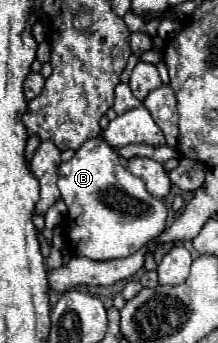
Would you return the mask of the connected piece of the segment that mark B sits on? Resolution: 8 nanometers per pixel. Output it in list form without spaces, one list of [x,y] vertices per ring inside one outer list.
[[[98,136],[84,142],[72,160],[60,164],[58,188],[68,206],[68,240],[74,254],[92,260],[126,258],[164,230],[168,208],[150,196],[144,182],[130,174],[118,158]]]

